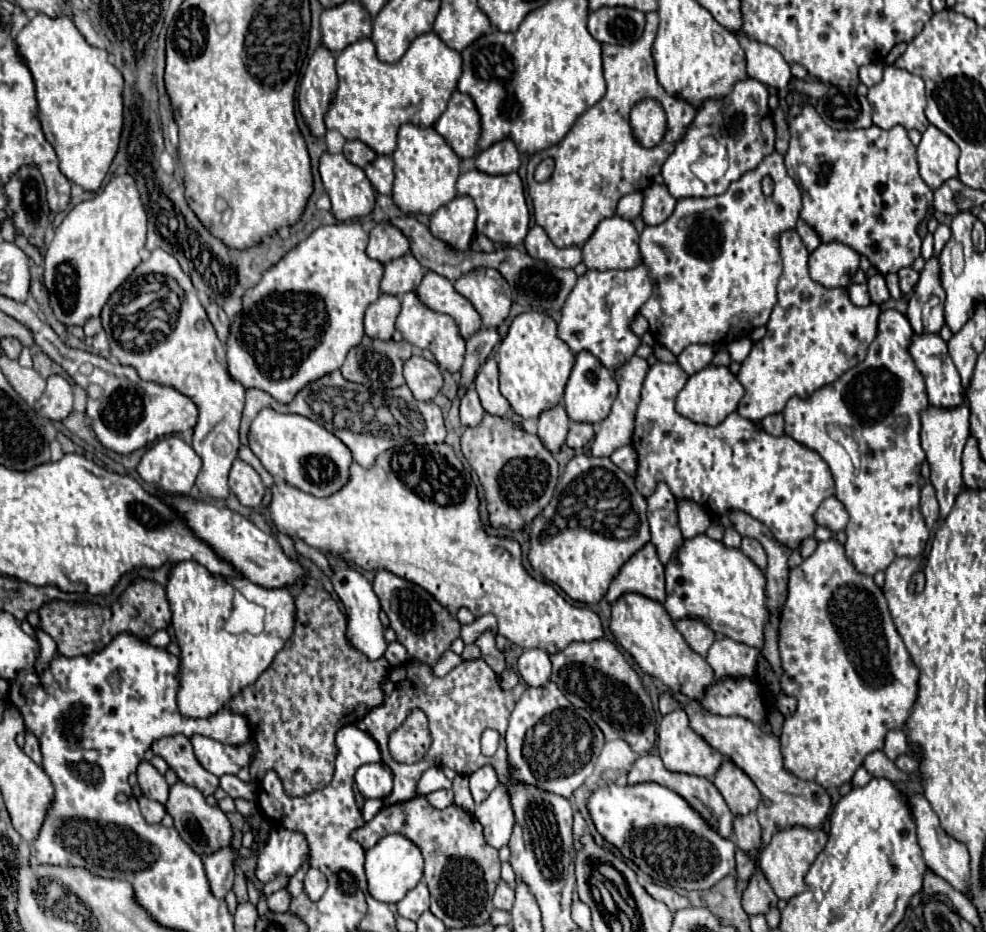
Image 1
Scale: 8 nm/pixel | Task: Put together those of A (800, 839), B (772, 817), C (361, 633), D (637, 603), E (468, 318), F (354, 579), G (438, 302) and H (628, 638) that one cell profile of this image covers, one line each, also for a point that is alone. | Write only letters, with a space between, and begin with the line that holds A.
A
B
C F
D H
E G

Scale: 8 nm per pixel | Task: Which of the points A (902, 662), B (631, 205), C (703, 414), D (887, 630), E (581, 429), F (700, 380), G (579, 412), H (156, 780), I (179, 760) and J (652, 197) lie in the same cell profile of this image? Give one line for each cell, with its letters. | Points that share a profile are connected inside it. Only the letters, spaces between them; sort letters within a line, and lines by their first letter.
A D
B
C F
E
G
H
I
J

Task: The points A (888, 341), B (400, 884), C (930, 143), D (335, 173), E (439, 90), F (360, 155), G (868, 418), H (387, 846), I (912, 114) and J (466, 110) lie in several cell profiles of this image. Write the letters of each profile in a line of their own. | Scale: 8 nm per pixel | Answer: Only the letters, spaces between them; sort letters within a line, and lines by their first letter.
A G
B H
C
D
E
F
I
J

